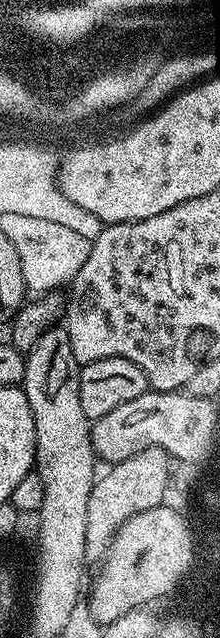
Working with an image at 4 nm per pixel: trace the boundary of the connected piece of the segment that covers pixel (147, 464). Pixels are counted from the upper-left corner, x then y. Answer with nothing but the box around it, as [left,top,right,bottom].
[85,447,169,556]

